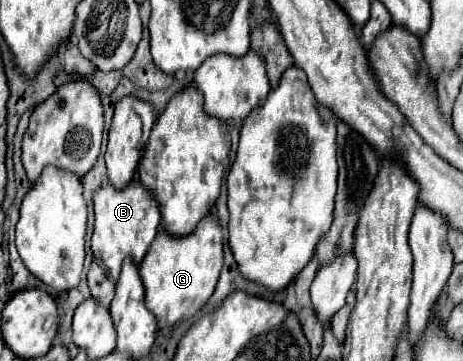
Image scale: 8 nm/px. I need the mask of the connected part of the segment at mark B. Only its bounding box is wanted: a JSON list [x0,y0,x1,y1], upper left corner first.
[92,181,160,281]

